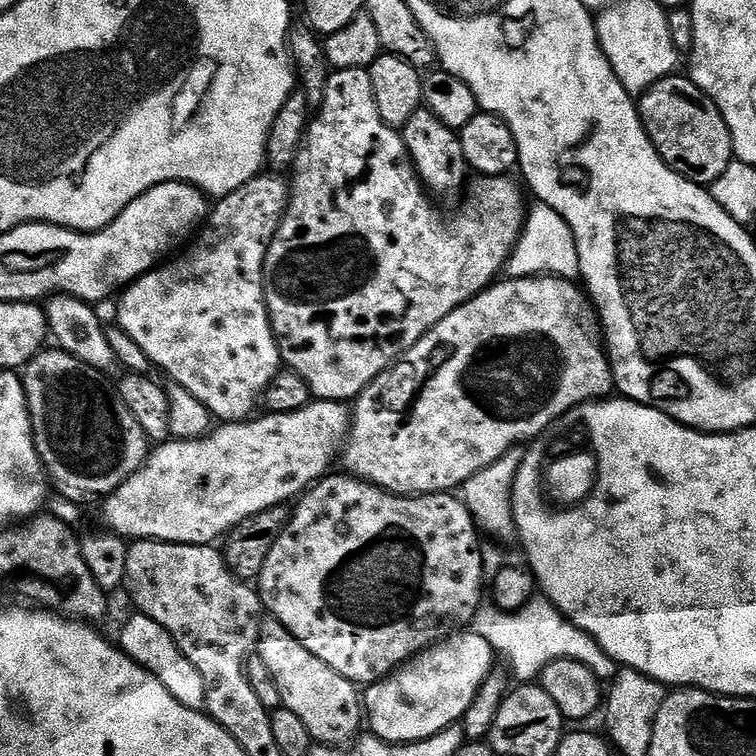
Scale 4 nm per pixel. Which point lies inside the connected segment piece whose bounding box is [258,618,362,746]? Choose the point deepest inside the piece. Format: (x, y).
(327, 703)

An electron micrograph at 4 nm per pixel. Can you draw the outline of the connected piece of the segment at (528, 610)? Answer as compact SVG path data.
M532 596L511 611L492 604L481 604L476 607L468 626L472 632L490 642L493 653L497 657L502 656L517 676L517 681L524 684L531 683L547 664L558 659L582 662L596 675L611 673L616 664L588 632L565 619L544 596Z

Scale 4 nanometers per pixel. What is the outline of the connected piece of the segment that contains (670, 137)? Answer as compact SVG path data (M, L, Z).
M687 75L663 76L654 82L646 91L639 93L638 109L650 142L675 172L711 182L733 159L730 130L718 106Z

